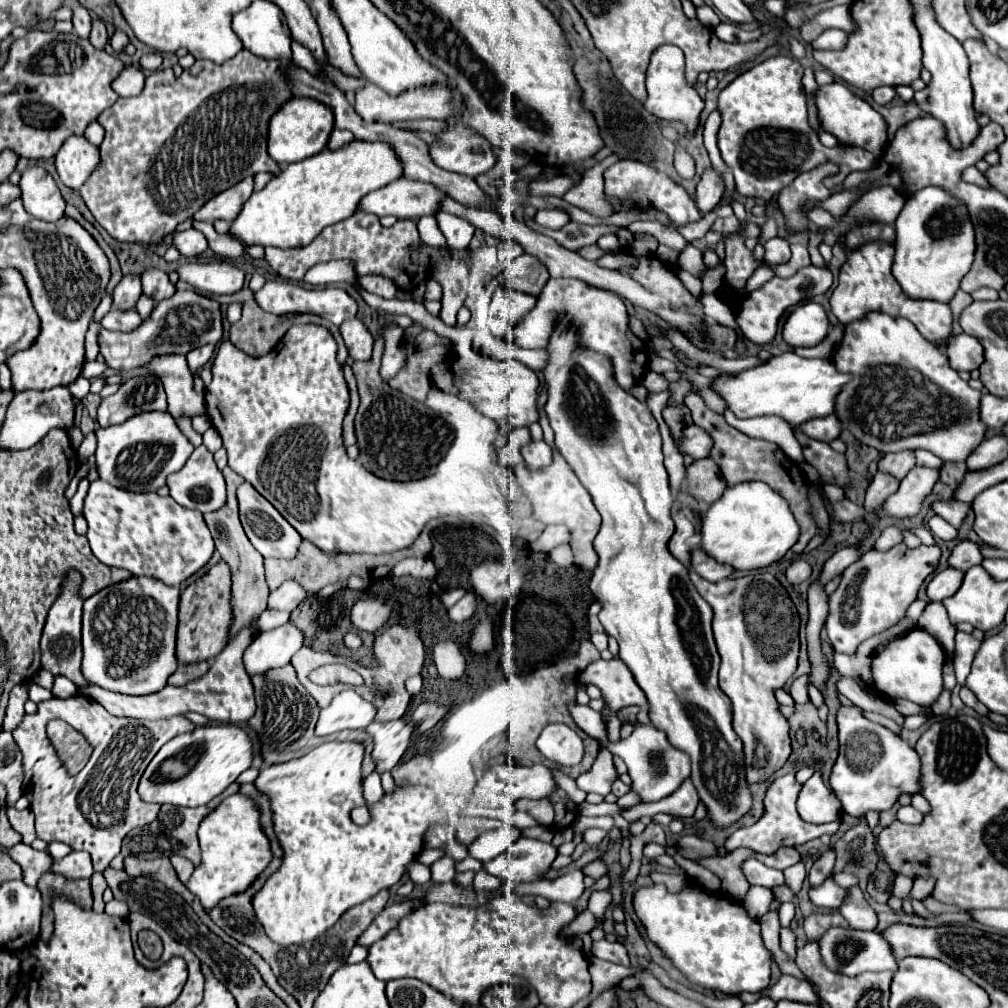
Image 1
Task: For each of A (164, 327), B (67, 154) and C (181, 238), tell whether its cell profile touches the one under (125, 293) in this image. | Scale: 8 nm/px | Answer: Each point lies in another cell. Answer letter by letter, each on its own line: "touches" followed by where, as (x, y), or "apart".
A: apart
B: apart
C: apart

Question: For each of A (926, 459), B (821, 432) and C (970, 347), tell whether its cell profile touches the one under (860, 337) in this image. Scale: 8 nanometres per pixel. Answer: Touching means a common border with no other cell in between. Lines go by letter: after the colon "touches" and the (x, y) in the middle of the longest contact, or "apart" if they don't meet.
A: touches (931, 453)
B: touches (838, 420)
C: touches (948, 361)

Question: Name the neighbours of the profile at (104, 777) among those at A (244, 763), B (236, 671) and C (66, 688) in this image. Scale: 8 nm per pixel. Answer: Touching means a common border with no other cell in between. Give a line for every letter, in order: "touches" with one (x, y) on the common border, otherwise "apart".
A: touches (168, 741)
B: touches (127, 716)
C: touches (65, 697)

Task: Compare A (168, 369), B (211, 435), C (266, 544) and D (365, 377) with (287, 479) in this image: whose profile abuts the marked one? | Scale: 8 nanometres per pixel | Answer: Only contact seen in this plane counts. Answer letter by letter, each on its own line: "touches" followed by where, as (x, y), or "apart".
A: touches (204, 402)
B: touches (219, 435)
C: touches (275, 508)
D: touches (387, 479)

